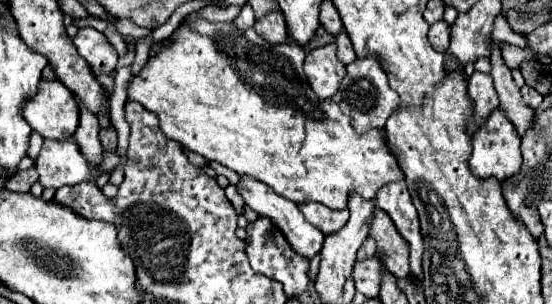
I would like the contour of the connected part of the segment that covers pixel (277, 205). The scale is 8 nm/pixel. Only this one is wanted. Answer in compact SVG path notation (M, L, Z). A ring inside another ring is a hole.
M241 176L241 182L237 184L237 188L239 188L239 192L245 198L245 202L247 202L249 208L253 208L261 216L269 218L271 222L275 222L275 226L279 228L279 232L283 232L285 240L291 242L291 250L293 252L297 252L299 256L303 256L307 260L311 260L315 254L319 254L325 236L303 218L303 214L299 212L299 208L297 208L295 202L291 202L291 200L287 200L287 198L271 192L271 188L267 188L265 184L259 184L259 180L251 180L249 176Z

